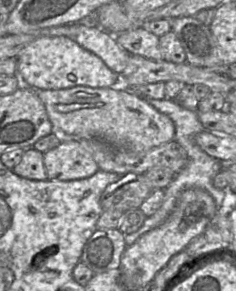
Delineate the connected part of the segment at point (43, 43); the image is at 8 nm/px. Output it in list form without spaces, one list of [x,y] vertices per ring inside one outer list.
[[[44,36],[29,43],[17,57],[17,74],[22,83],[34,89],[65,89],[75,86],[92,88],[114,87],[121,82],[120,75],[112,71],[104,61],[66,36]]]

